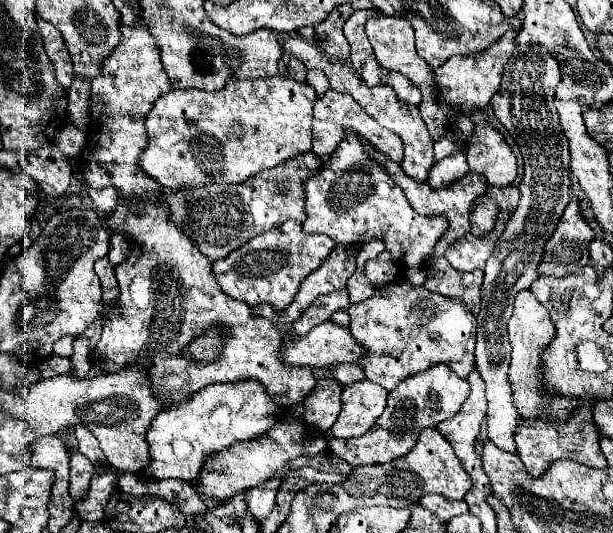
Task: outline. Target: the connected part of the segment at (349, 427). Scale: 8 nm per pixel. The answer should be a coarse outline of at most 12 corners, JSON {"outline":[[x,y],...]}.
{"outline":[[366,378],[344,386],[330,434],[354,438],[384,412],[388,392]]}

